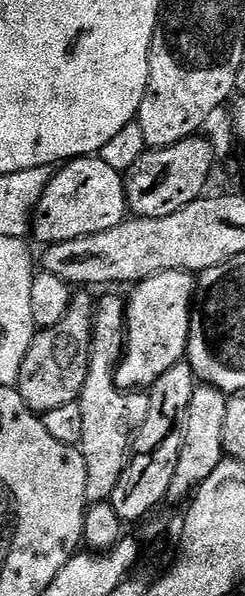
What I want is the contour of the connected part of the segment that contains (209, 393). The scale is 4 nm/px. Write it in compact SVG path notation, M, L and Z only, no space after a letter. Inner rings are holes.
M197 386L196 392L190 397L190 405L184 422L182 449L178 453L178 469L174 469L174 481L170 481L168 499L187 500L197 487L218 469L218 465L226 457L222 445L222 421L226 421L226 405L229 396L217 387Z

